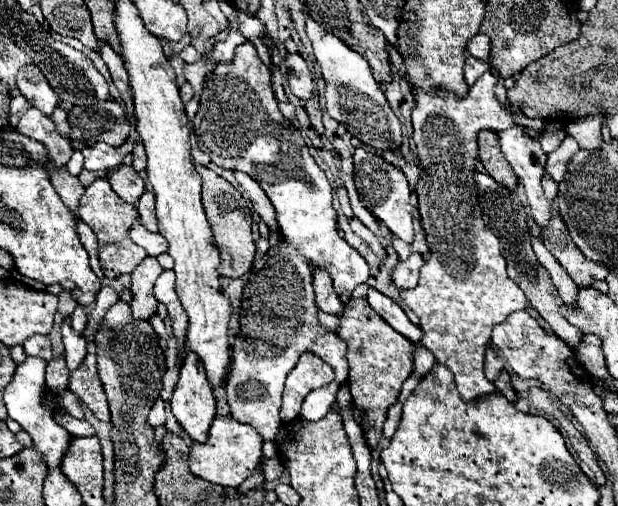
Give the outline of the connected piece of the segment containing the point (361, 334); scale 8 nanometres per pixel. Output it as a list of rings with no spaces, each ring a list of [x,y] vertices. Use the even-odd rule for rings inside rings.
[[[352,298],[338,318],[340,318],[338,336],[348,344],[346,358],[350,364],[348,374],[350,394],[356,408],[364,410],[364,432],[368,438],[368,446],[374,448],[382,438],[382,424],[386,420],[386,412],[398,400],[400,388],[412,372],[414,344],[408,338],[396,334],[394,328],[370,308],[366,298]]]

